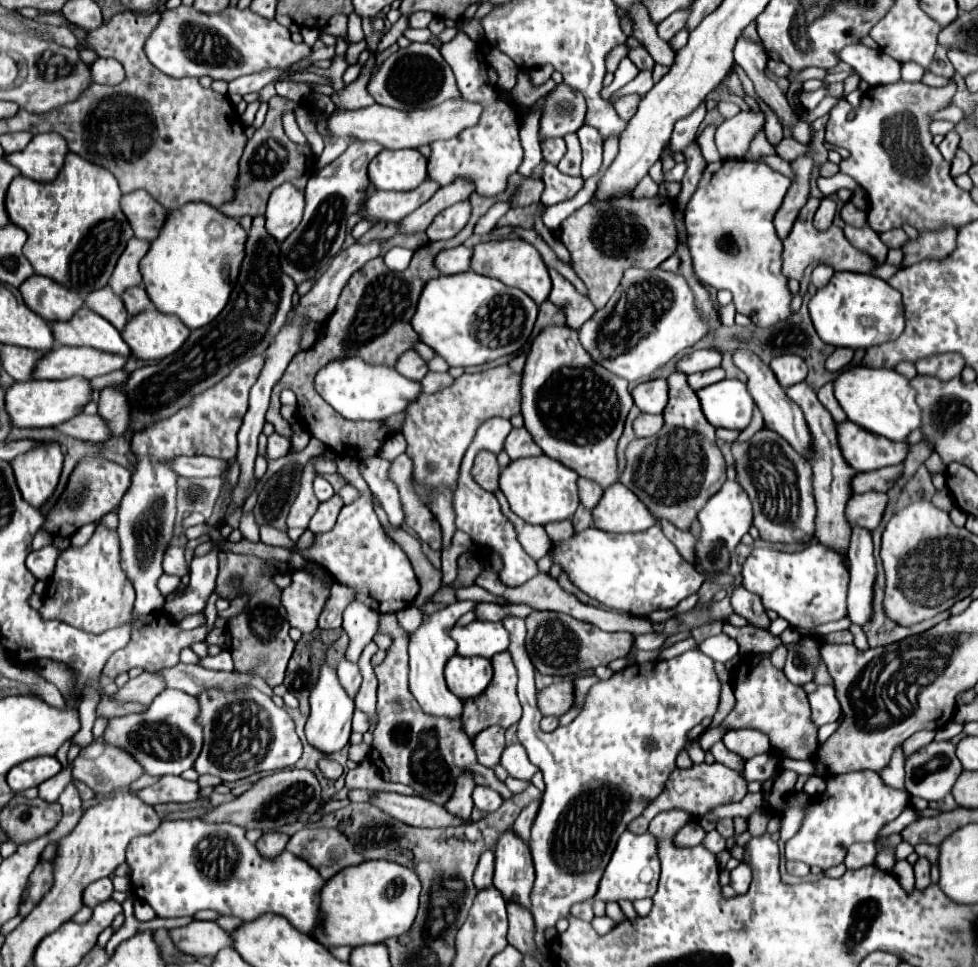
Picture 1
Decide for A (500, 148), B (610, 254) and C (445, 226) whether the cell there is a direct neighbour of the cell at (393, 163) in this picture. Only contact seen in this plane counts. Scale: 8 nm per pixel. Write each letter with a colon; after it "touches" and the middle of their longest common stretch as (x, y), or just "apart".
A: touches (427, 167)
B: apart
C: apart

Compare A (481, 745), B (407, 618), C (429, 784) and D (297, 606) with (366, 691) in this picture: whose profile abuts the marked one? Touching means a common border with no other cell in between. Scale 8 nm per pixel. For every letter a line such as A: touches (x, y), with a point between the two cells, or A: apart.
A: apart
B: apart
C: touches (376, 690)
D: apart

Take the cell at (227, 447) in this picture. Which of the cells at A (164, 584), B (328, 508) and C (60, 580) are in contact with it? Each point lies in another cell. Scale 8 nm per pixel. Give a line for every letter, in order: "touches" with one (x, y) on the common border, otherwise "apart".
A: touches (158, 587)
B: apart
C: touches (126, 573)

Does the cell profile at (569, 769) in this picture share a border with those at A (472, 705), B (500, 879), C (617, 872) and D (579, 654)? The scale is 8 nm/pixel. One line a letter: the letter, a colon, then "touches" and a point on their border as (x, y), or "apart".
A: touches (517, 684)
B: touches (534, 870)
C: touches (608, 862)
D: touches (525, 646)

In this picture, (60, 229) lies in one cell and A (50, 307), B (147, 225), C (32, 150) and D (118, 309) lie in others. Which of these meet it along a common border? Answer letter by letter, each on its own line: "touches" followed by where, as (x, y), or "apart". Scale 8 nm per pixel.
A: touches (60, 283)
B: touches (126, 215)
C: touches (49, 180)
D: touches (94, 290)

